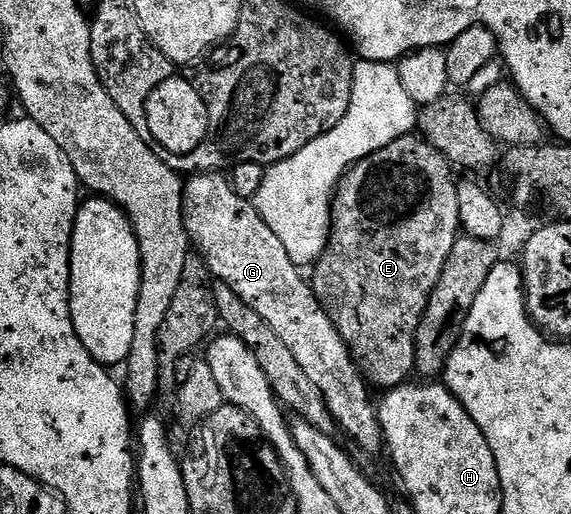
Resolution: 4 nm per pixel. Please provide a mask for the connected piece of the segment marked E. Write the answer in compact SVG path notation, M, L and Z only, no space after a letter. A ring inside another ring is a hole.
M411 132L392 140L384 148L372 152L364 160L354 163L347 170L346 175L338 181L338 189L334 192L334 200L330 203L330 235L326 241L324 252L312 267L312 285L314 295L318 303L328 312L328 320L336 324L336 332L344 340L344 344L350 350L354 358L354 365L362 371L362 377L371 387L385 392L401 386L407 381L409 374L415 373L414 361L416 360L416 332L420 328L420 320L428 308L428 300L440 280L440 272L444 272L444 264L452 252L452 244L460 237L460 200L458 199L458 182L454 178L455 171L450 162L432 144L428 144L425 138Z

